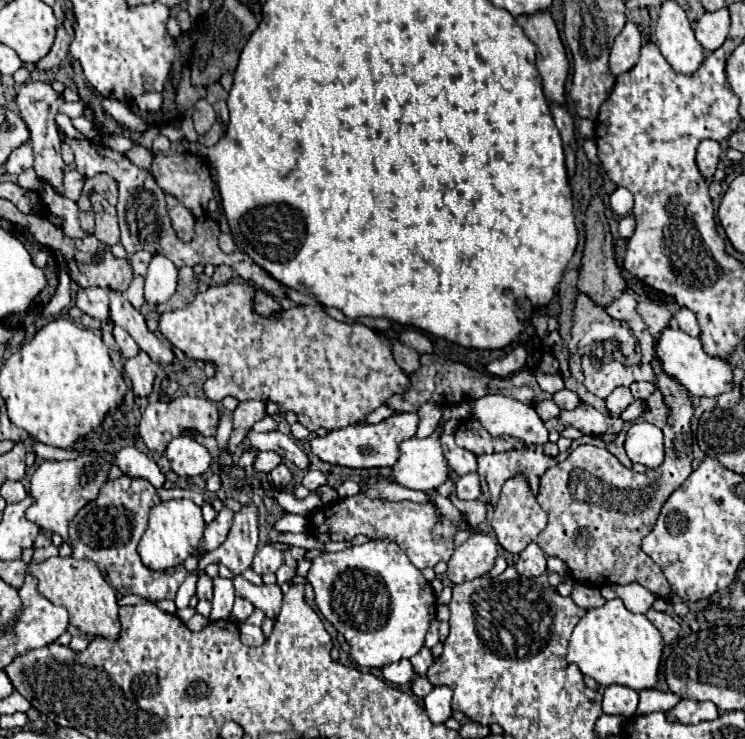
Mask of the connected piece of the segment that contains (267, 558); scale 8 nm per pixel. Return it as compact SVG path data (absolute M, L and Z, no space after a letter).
M266 543L252 559L252 569L258 573L258 575L264 575L264 573L274 573L280 565L282 565L282 559L284 559L284 553L274 549L270 543Z

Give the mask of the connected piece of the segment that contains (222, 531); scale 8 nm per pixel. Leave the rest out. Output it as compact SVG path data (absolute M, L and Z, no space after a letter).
M224 507L218 513L218 517L206 527L204 539L202 539L202 547L206 551L212 551L212 549L216 549L218 545L224 543L228 531L230 531L230 525L232 525L232 517L234 517L234 511L230 511L228 507Z

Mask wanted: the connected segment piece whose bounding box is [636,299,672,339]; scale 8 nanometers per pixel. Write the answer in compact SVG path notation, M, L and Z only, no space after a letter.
M642 299L638 301L638 307L636 307L638 315L642 317L642 321L648 325L650 333L658 339L660 331L664 327L668 327L668 321L670 321L670 311L666 309L665 305L649 299Z

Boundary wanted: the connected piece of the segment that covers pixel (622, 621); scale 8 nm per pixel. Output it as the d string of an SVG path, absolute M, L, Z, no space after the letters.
M612 599L604 607L586 611L570 637L566 659L568 663L576 663L584 675L590 675L602 687L624 685L644 691L654 689L658 683L662 649L662 635L648 617L628 611L622 599Z

